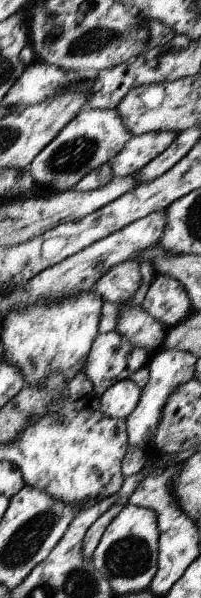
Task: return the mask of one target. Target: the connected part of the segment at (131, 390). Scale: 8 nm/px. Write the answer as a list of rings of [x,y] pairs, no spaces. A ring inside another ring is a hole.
[[[131,377],[109,386],[100,396],[101,411],[110,419],[127,419],[137,407],[142,389]]]

